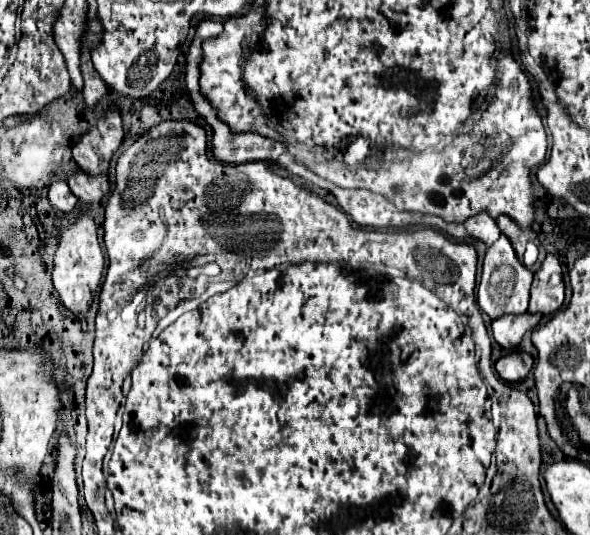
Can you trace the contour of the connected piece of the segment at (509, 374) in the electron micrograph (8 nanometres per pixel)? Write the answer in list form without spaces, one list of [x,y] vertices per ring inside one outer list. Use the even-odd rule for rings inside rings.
[[[523,351],[509,353],[497,361],[497,373],[507,383],[521,383],[533,367],[533,357]]]

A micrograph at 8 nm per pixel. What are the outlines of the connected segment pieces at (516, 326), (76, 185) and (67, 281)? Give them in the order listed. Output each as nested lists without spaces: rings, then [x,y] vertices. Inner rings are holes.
[[[523,313],[519,317],[515,315],[507,315],[507,317],[499,317],[499,321],[493,321],[493,337],[495,341],[509,351],[515,351],[523,339],[523,335],[527,331],[533,331],[537,325],[541,323],[539,315],[529,315]]]
[[[73,173],[67,179],[73,195],[79,199],[79,203],[83,205],[93,205],[93,203],[101,203],[107,195],[109,195],[109,181],[107,175],[99,175],[99,177],[91,177],[87,173]]]
[[[81,209],[77,215],[75,225],[65,229],[59,239],[59,247],[55,253],[55,269],[53,269],[53,285],[63,301],[63,305],[75,313],[87,313],[87,309],[93,303],[93,297],[101,285],[103,277],[103,267],[105,267],[105,257],[97,241],[97,227],[93,223],[93,217],[87,209]]]

